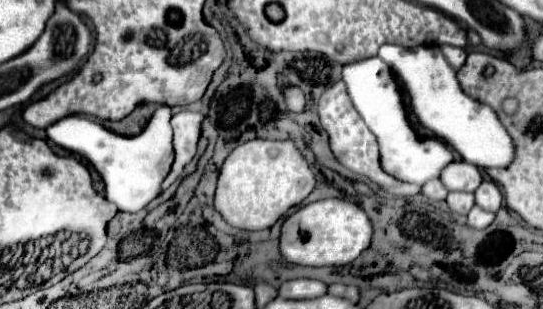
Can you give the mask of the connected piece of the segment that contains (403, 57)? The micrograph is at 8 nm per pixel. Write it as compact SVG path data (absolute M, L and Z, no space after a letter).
M384 44L378 56L396 72L400 82L404 82L410 96L412 112L418 116L420 124L444 138L466 162L486 170L486 168L506 168L514 160L514 144L496 112L466 96L458 84L456 68L448 64L438 46L416 46L404 48L396 44Z

